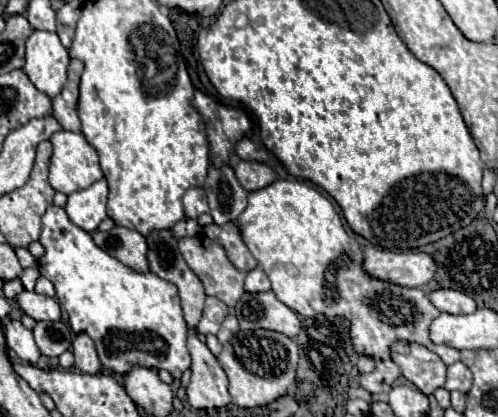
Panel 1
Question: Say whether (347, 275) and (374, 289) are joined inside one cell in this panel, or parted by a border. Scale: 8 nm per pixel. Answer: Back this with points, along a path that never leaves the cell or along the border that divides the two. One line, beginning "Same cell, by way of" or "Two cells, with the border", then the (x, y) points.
Same cell, by way of (366, 285)

